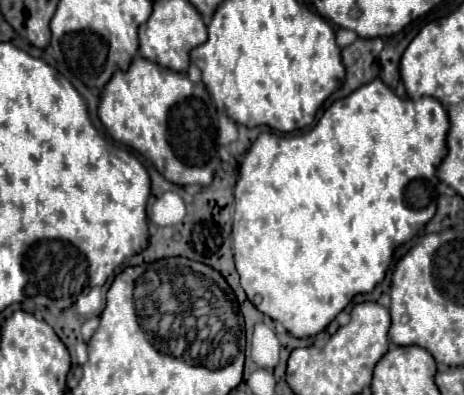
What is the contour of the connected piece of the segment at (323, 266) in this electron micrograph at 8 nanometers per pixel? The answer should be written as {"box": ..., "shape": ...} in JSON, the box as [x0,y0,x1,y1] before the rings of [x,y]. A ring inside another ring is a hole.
{"box":[232,80,448,338],"shape":[[[372,80],[346,98],[334,100],[314,128],[306,134],[284,136],[274,132],[264,132],[256,138],[250,150],[244,154],[238,166],[238,180],[234,186],[234,218],[232,218],[232,242],[234,242],[234,262],[240,274],[240,284],[248,296],[248,300],[266,316],[280,322],[292,336],[306,338],[322,332],[348,304],[356,294],[374,290],[382,280],[390,266],[394,248],[408,242],[416,230],[420,230],[436,212],[438,198],[438,178],[436,168],[446,156],[446,132],[448,132],[448,116],[442,104],[436,98],[420,96],[420,98],[400,98],[396,96],[382,80]]]}

